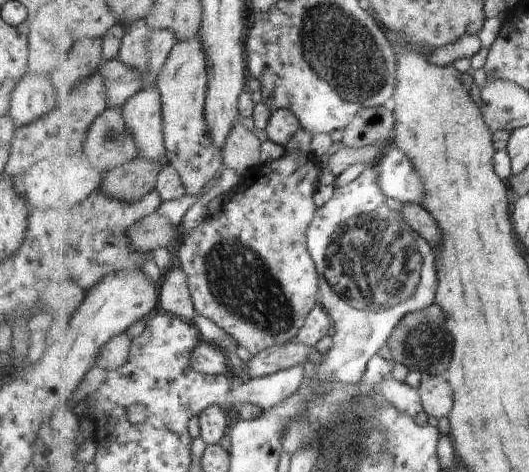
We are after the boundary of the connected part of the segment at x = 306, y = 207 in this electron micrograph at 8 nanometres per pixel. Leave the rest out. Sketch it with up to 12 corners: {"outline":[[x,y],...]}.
{"outline":[[321,164],[250,169],[179,262],[257,356],[321,304]]}

